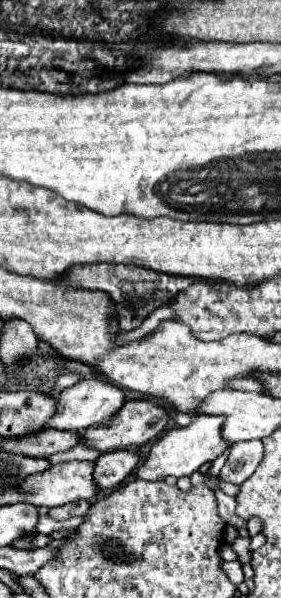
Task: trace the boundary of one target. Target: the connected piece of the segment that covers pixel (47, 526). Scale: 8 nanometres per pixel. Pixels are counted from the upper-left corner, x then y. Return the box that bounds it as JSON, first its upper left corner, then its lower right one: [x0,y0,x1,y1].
[37,514,81,534]

